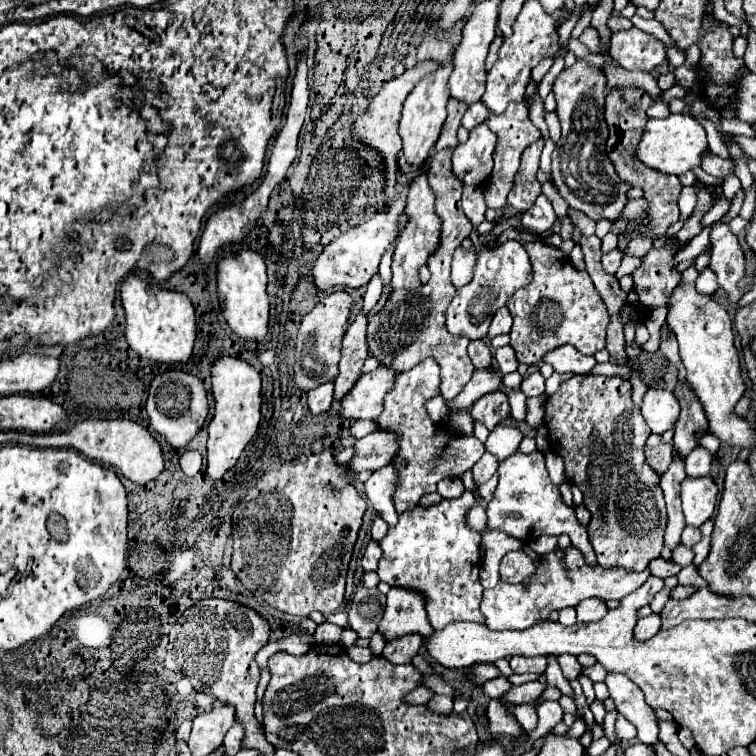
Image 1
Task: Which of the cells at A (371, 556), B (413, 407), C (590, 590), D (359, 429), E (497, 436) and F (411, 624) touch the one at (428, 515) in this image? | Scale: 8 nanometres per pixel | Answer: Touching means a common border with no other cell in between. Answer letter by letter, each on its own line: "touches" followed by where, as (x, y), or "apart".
A: touches (380, 555)
B: touches (409, 509)
C: touches (480, 607)
D: apart
E: apart
F: touches (421, 597)

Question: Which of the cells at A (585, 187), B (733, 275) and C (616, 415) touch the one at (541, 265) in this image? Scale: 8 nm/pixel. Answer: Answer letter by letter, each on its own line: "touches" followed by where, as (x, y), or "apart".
A: apart
B: apart
C: apart

